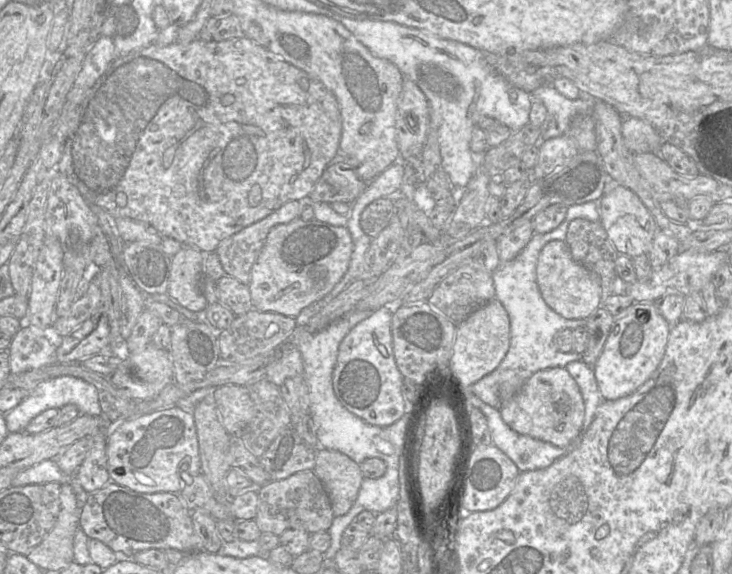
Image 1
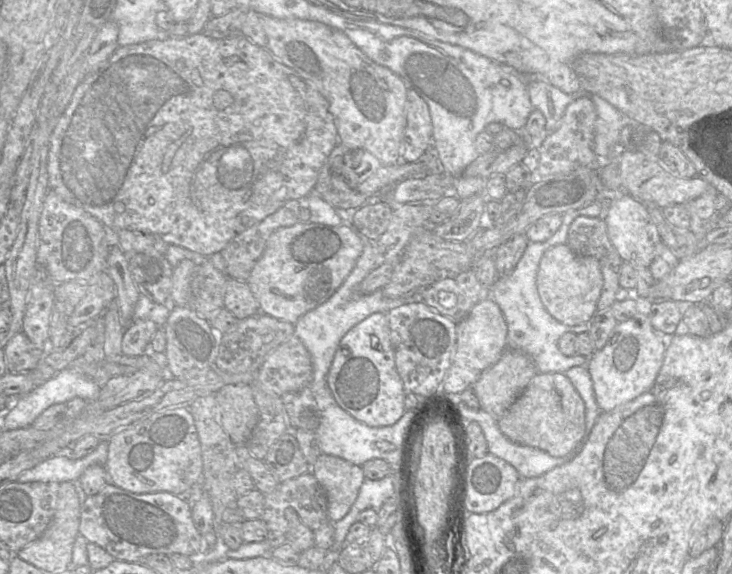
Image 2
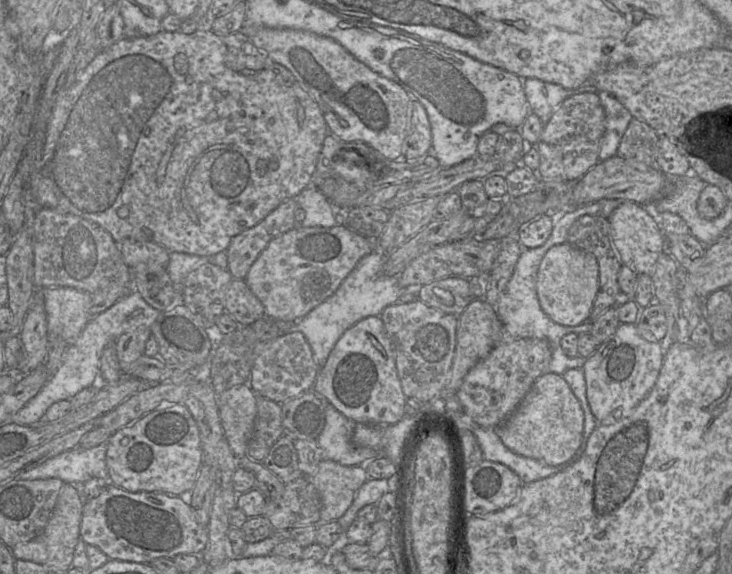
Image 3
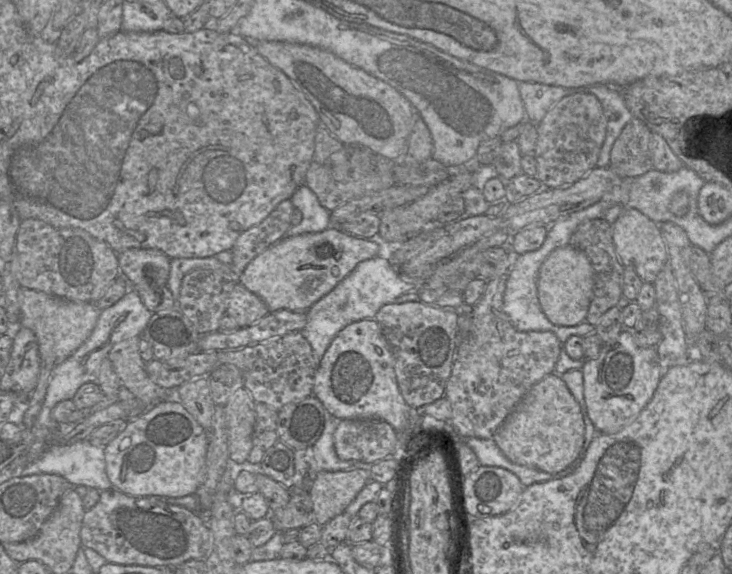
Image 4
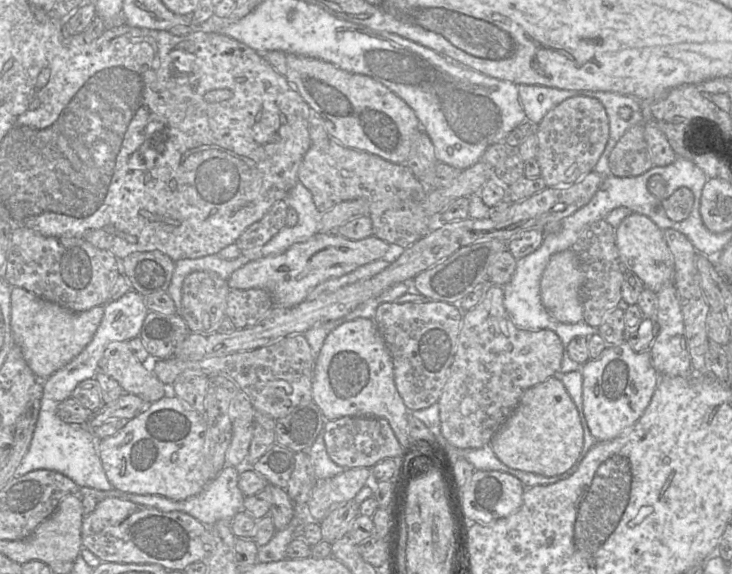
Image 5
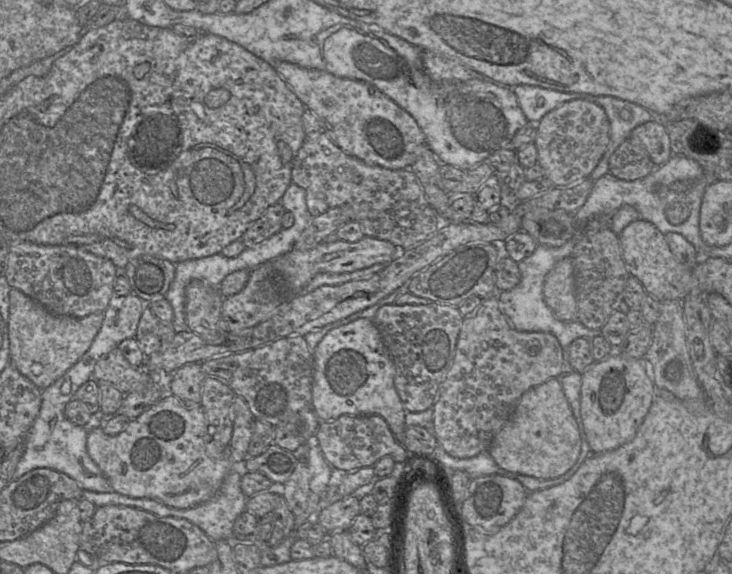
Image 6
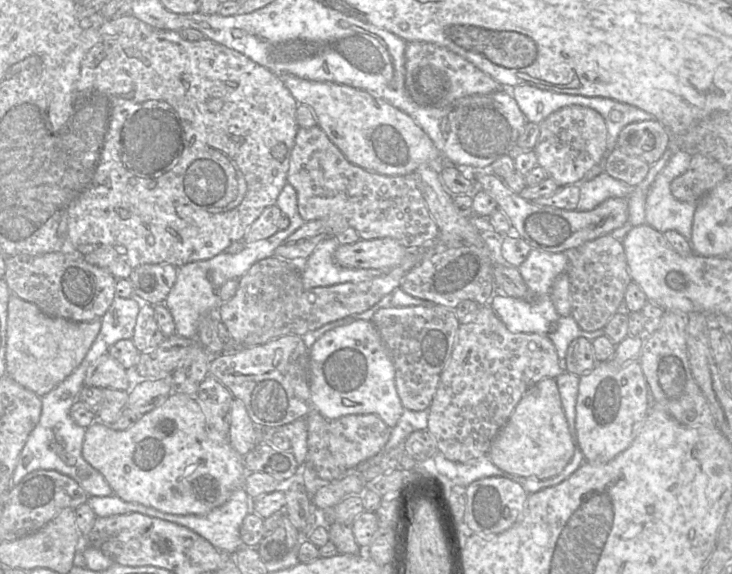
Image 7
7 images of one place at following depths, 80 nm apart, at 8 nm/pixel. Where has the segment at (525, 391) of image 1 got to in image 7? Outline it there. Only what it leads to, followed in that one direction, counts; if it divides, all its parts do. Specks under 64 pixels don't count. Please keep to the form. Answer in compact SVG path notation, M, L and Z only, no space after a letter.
M546 378L524 394L493 440L488 457L496 467L505 472L526 478L549 479L565 469L574 451L575 445L569 432L557 381Z

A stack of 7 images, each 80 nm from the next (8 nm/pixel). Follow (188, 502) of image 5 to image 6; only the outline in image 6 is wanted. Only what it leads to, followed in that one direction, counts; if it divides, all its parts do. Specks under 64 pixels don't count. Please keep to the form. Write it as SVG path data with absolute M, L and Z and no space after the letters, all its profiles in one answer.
M230 470L225 477L218 493L212 499L188 509L169 507L160 503L159 501L148 498L131 498L114 491L109 493L99 493L83 490L82 498L90 501L96 507L105 505L128 506L151 512L160 517L175 517L185 519L198 526L213 541L232 541L234 522L237 517L246 510L247 497L241 489L241 478L242 476L238 472Z

